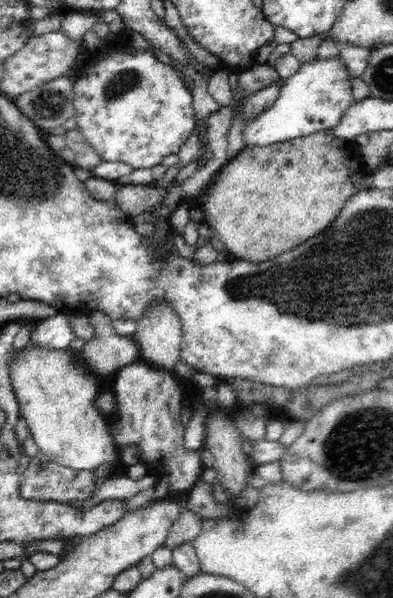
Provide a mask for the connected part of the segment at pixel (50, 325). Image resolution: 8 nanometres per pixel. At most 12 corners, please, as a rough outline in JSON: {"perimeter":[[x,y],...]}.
{"perimeter":[[68,313],[38,322],[30,346],[69,349],[75,338]]}

